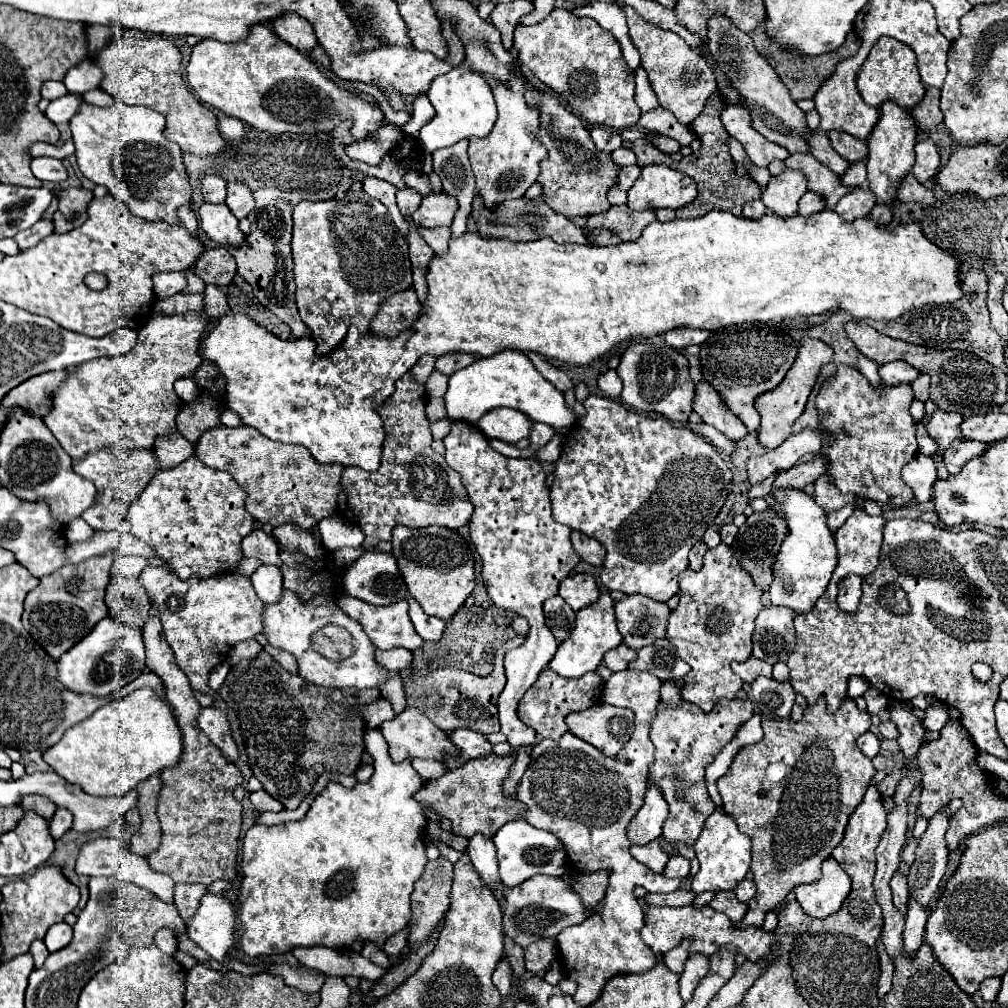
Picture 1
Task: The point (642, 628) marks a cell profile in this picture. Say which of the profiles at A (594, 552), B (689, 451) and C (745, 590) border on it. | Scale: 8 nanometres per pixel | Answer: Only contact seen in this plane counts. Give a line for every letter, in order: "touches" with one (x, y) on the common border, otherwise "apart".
A: apart
B: touches (646, 596)
C: touches (667, 623)

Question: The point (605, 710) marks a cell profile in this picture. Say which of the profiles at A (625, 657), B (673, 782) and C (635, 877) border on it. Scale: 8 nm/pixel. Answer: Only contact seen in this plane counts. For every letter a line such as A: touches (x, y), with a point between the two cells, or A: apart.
A: apart
B: apart
C: touches (596, 746)

